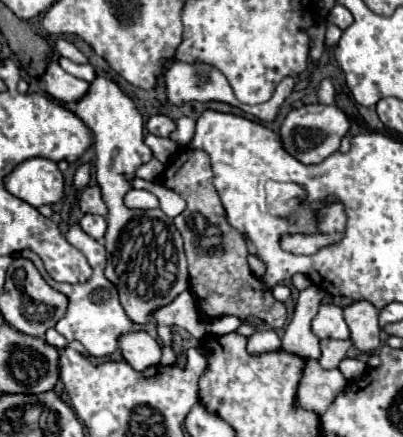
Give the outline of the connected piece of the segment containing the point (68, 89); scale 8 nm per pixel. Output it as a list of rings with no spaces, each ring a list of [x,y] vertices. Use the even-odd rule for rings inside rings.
[[[52,61],[46,67],[44,75],[38,81],[48,95],[52,95],[54,99],[64,101],[64,103],[78,101],[88,91],[88,81],[68,75],[56,61]]]

